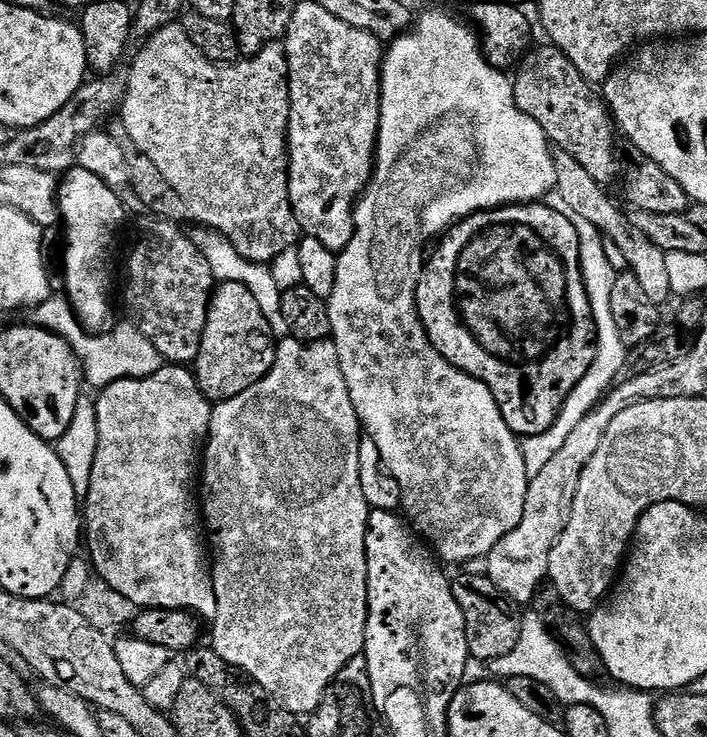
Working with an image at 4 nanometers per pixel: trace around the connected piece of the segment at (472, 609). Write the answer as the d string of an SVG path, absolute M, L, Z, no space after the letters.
M461 574L460 577L455 577L452 580L452 593L466 622L468 654L473 661L491 662L498 658L506 658L506 654L510 654L510 650L518 646L521 617L516 616L517 609L512 601L500 593L498 586L494 586L494 582L488 575Z

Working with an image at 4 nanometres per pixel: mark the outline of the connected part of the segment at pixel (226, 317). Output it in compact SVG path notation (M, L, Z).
M238 282L217 283L194 361L194 375L210 402L229 400L254 386L274 366L278 340L254 294Z

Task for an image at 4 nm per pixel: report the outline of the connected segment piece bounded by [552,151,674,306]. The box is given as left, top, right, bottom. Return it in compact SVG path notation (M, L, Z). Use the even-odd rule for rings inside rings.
M557 151L552 161L556 175L555 191L560 192L561 198L564 199L563 207L572 216L586 218L586 222L591 222L601 236L610 239L618 246L618 249L622 250L623 257L628 263L627 271L632 272L634 278L638 278L650 302L654 302L657 306L664 306L668 299L672 300L674 295L670 286L669 273L666 271L665 253L658 246L654 246L654 242L650 242L650 238L646 238L642 230L632 225L626 212L624 216L623 210L608 197L609 189L594 178L590 178L590 174L583 169L576 158L570 158L570 154Z

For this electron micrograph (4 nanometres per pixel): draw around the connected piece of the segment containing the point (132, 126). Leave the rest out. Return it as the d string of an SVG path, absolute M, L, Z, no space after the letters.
M160 26L155 29L147 37L148 40L140 48L140 53L132 60L132 69L126 72L126 87L124 90L124 103L122 105L122 121L124 122L128 134L131 138L134 138L134 143L138 150L141 151L147 158L150 158L151 162L154 162L155 166L158 166L158 171L162 174L163 178L166 178L167 182L170 182L170 186L178 192L179 197L186 202L186 210L188 211L189 217L197 225L212 228L216 232L220 232L233 244L234 248L238 250L238 253L250 262L260 263L265 265L271 265L274 258L278 258L278 254L282 254L282 250L290 250L291 248L296 248L298 244L298 237L301 235L300 223L296 221L296 215L292 209L292 203L290 202L290 190L288 189L288 119L290 118L290 86L288 85L288 53L284 51L283 43L277 42L275 44L267 44L267 46L257 52L256 55L247 58L241 58L234 64L215 64L212 60L207 60L207 58L198 51L194 46L194 42L190 42L190 38L185 34L183 27L180 26Z

